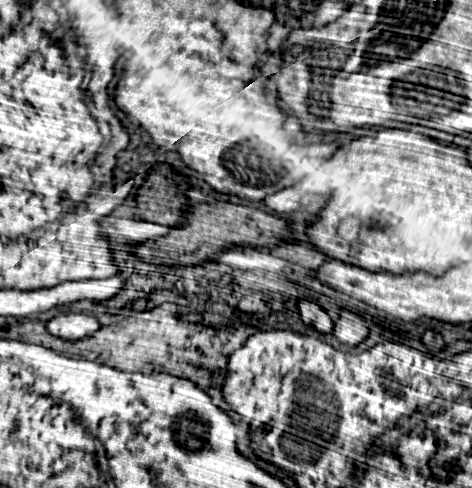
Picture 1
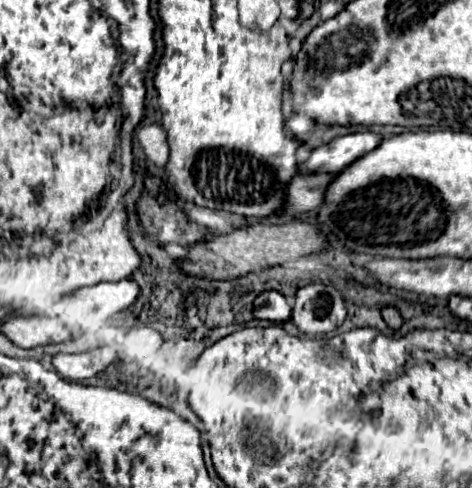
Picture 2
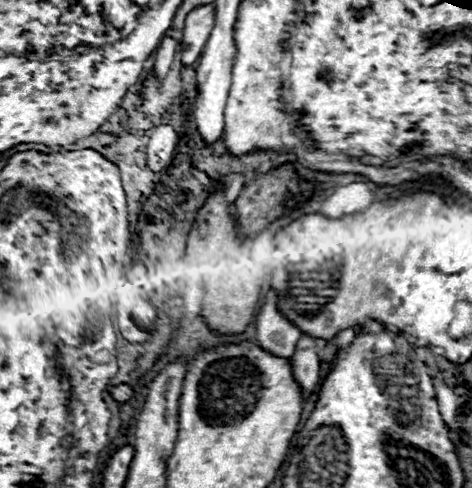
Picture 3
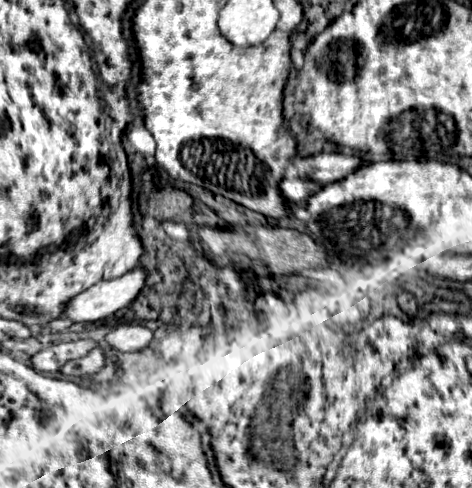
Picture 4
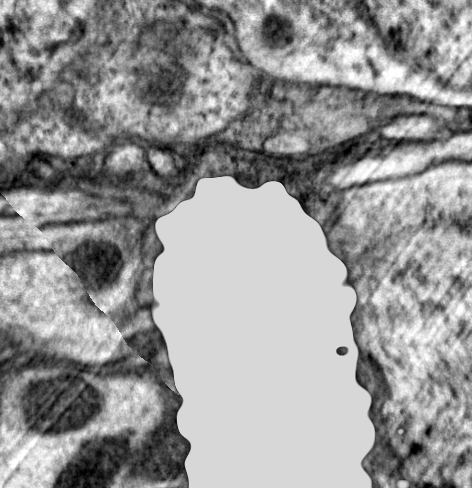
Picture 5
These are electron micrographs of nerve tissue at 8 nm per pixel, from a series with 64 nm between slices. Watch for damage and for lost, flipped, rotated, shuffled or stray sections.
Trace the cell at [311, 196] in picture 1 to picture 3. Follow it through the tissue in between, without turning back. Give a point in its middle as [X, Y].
[276, 337]

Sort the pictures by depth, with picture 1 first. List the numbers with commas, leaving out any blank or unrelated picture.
1, 5, 3, 2, 4

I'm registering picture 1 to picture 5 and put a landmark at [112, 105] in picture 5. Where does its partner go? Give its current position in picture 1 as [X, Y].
[350, 383]

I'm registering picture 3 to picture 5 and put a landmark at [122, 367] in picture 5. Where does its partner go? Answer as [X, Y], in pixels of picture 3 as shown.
[312, 389]

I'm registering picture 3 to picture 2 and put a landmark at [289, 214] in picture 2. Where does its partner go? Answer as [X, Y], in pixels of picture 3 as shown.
[260, 327]

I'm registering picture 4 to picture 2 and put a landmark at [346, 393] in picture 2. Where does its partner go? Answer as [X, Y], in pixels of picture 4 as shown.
[377, 392]

